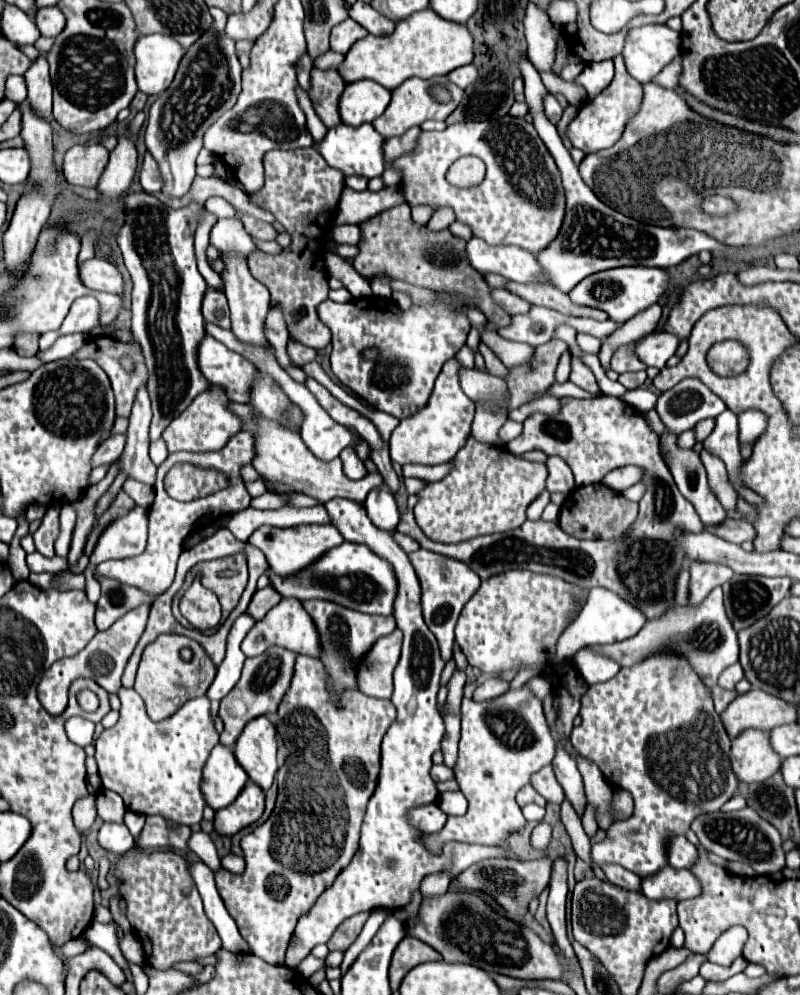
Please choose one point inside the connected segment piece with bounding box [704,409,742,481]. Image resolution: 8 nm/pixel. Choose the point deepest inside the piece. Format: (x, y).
(723, 441)

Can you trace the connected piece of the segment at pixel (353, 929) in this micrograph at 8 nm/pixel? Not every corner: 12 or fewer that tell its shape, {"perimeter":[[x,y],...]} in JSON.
{"perimeter":[[358,913],[338,927],[326,943],[344,951],[356,941],[370,913]]}

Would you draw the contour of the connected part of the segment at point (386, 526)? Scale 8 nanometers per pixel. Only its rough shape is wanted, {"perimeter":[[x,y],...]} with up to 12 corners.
{"perimeter":[[386,483],[366,497],[370,521],[394,531],[400,513]]}

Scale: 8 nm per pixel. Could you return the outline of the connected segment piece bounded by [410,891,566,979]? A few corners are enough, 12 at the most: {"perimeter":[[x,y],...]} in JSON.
{"perimeter":[[474,891],[424,901],[410,935],[490,975],[564,979],[552,945]]}

